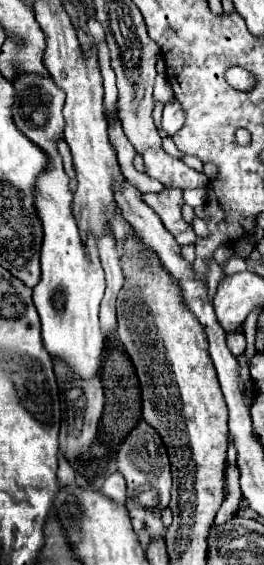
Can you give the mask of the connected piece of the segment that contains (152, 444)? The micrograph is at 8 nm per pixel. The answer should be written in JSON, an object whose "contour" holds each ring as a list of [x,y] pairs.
{"contour":[[[140,421],[124,439],[124,443],[120,445],[118,451],[118,471],[124,475],[126,483],[128,483],[128,511],[132,517],[132,527],[136,531],[136,535],[140,537],[142,547],[146,549],[146,545],[150,543],[152,537],[160,537],[166,533],[166,527],[160,521],[160,513],[168,507],[170,501],[170,461],[168,461],[168,453],[166,447],[162,443],[162,437],[150,427],[146,425],[146,421]]]}

